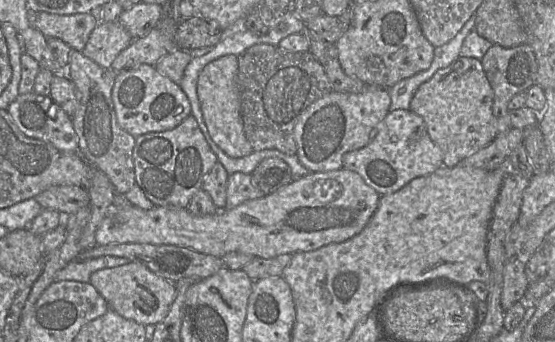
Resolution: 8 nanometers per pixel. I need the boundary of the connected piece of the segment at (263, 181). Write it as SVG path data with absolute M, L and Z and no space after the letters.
M267 158L250 174L252 184L264 195L271 194L294 180L291 169L279 158Z

